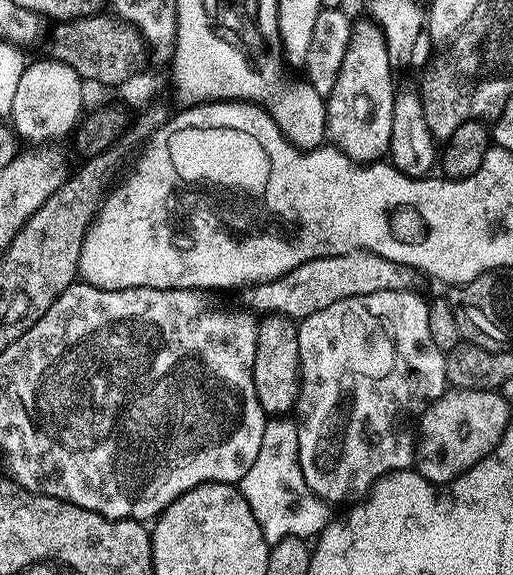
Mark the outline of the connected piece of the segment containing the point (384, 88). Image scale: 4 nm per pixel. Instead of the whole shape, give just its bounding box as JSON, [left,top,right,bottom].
[327,18,395,164]

